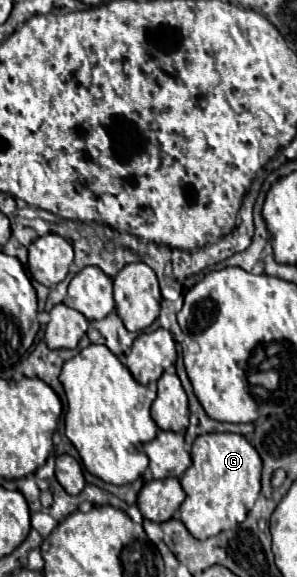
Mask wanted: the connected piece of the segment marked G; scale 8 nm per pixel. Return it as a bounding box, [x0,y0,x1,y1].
[180,434,262,540]

